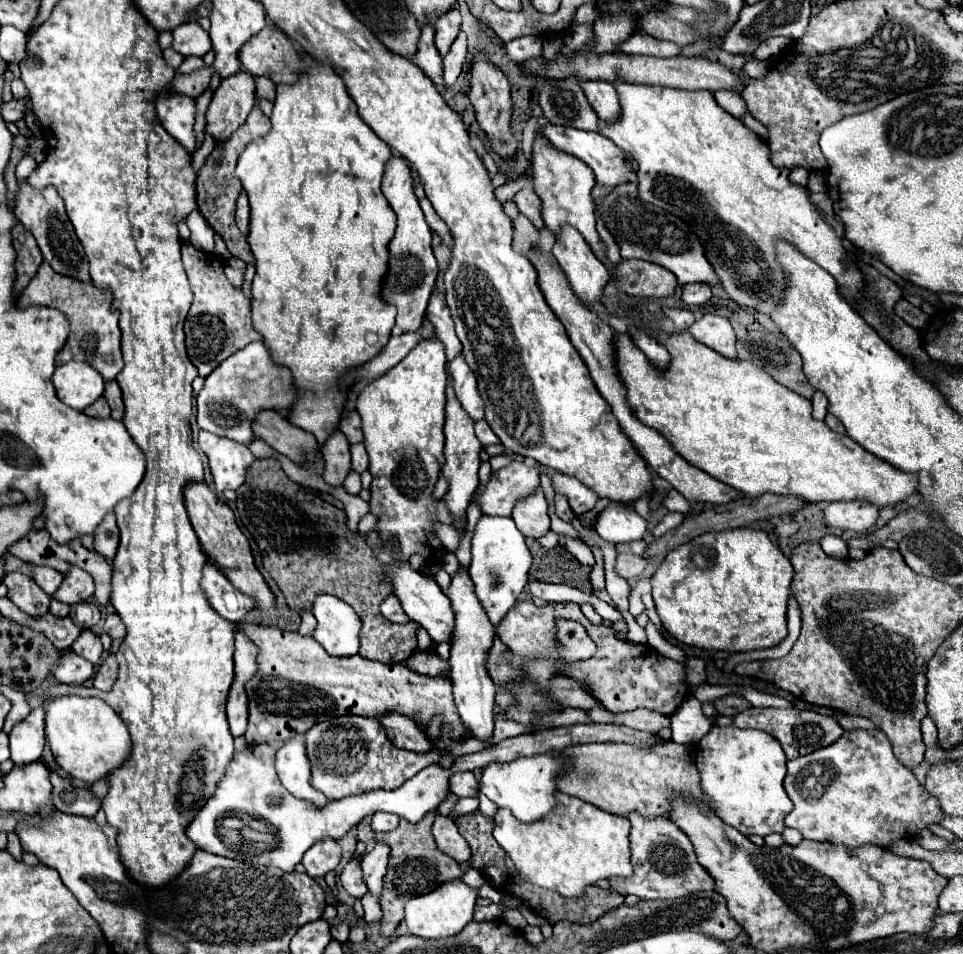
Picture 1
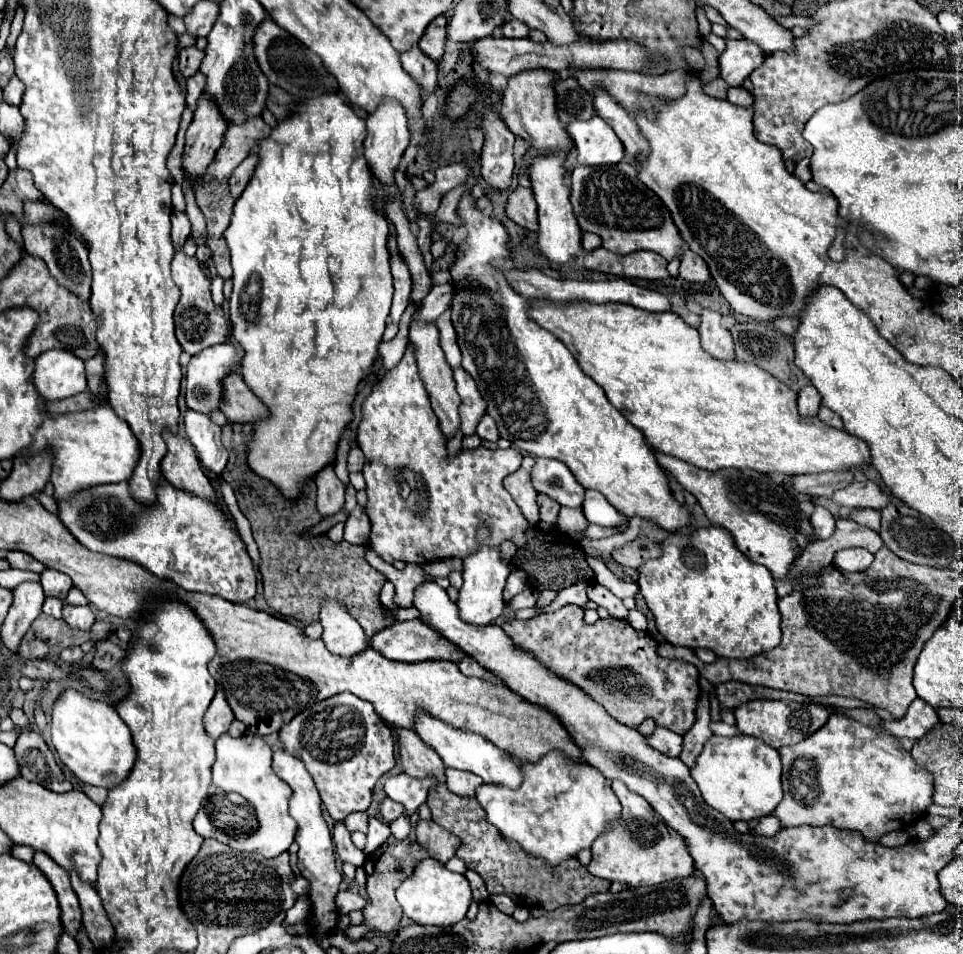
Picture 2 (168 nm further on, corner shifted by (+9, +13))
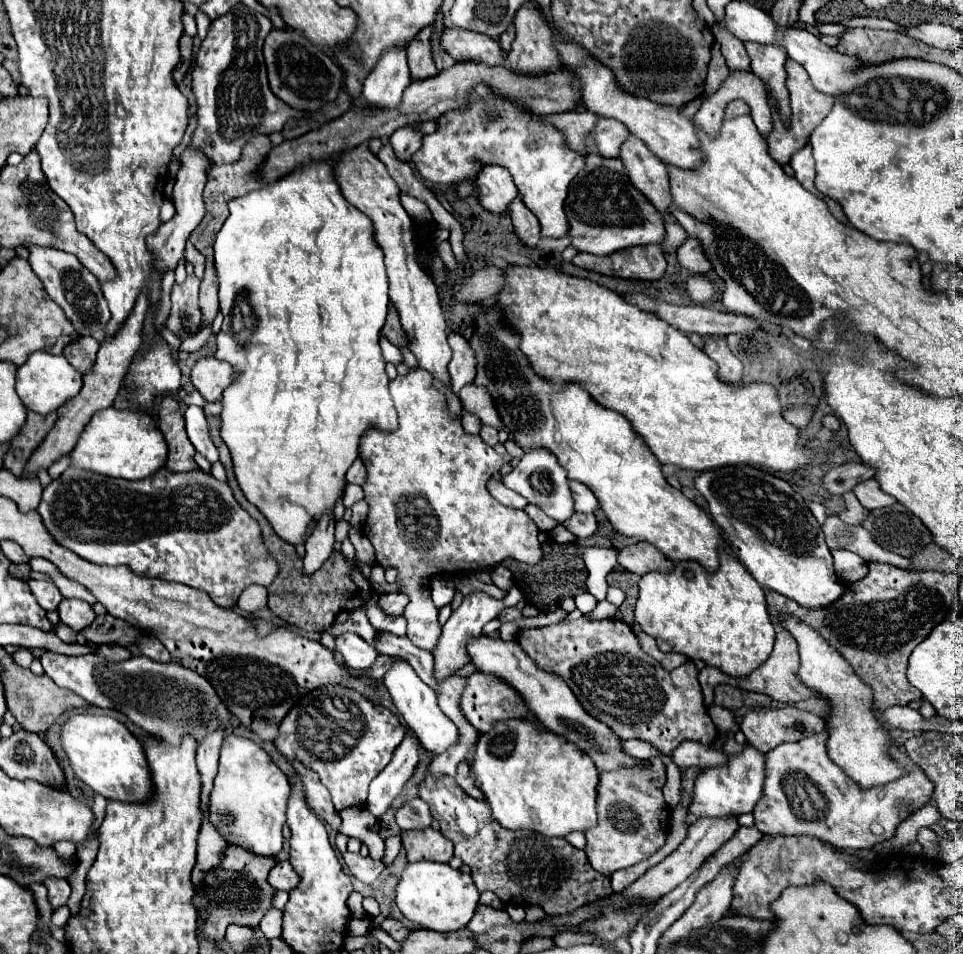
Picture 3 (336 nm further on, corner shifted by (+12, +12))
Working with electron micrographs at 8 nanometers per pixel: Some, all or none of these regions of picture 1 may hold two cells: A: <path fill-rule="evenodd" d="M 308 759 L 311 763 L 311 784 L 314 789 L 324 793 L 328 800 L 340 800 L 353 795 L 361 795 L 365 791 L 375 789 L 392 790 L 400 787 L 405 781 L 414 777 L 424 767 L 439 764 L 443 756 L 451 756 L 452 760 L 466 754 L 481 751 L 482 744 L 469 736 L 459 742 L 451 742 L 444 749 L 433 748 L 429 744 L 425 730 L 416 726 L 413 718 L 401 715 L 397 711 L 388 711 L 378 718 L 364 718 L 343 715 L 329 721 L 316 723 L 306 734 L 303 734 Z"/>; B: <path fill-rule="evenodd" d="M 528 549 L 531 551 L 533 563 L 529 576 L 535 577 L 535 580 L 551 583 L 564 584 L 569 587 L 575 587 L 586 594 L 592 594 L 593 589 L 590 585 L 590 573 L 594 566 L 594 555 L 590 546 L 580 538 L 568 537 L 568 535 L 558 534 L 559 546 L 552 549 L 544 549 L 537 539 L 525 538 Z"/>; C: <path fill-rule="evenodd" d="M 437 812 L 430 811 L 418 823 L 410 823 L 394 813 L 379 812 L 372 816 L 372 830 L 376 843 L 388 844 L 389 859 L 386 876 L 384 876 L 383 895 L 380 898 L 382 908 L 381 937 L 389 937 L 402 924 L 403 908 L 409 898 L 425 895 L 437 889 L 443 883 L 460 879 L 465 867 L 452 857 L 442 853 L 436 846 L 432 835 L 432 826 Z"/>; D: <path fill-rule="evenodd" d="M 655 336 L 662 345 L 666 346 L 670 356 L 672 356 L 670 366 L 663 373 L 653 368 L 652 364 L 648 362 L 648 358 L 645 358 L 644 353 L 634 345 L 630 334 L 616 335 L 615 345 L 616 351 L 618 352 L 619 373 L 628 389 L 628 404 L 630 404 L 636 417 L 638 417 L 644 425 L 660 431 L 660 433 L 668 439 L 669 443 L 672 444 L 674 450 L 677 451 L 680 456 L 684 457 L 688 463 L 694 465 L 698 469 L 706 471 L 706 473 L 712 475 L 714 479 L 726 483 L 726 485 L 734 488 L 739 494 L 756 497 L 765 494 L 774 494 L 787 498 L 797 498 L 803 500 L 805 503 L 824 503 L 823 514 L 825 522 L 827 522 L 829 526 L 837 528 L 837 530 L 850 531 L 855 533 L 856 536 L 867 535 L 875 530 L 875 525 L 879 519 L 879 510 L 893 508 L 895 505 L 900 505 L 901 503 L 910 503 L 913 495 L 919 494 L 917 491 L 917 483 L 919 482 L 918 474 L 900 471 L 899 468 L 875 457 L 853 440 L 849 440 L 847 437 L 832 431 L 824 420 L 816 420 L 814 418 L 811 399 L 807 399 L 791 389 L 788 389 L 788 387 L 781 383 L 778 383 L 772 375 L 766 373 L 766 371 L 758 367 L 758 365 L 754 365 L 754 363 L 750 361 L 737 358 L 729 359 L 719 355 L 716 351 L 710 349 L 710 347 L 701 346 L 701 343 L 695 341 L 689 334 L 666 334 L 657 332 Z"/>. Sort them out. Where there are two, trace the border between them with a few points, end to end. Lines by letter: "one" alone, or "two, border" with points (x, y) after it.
A: two, border (377, 718), (376, 720), (383, 729), (385, 736), (396, 746), (418, 752), (433, 749)
B: two, border (559, 546), (561, 545), (582, 564), (592, 566)
C: two, border (399, 818), (398, 824), (391, 830), (375, 832)
D: two, border (824, 505), (830, 501), (865, 501), (878, 510)

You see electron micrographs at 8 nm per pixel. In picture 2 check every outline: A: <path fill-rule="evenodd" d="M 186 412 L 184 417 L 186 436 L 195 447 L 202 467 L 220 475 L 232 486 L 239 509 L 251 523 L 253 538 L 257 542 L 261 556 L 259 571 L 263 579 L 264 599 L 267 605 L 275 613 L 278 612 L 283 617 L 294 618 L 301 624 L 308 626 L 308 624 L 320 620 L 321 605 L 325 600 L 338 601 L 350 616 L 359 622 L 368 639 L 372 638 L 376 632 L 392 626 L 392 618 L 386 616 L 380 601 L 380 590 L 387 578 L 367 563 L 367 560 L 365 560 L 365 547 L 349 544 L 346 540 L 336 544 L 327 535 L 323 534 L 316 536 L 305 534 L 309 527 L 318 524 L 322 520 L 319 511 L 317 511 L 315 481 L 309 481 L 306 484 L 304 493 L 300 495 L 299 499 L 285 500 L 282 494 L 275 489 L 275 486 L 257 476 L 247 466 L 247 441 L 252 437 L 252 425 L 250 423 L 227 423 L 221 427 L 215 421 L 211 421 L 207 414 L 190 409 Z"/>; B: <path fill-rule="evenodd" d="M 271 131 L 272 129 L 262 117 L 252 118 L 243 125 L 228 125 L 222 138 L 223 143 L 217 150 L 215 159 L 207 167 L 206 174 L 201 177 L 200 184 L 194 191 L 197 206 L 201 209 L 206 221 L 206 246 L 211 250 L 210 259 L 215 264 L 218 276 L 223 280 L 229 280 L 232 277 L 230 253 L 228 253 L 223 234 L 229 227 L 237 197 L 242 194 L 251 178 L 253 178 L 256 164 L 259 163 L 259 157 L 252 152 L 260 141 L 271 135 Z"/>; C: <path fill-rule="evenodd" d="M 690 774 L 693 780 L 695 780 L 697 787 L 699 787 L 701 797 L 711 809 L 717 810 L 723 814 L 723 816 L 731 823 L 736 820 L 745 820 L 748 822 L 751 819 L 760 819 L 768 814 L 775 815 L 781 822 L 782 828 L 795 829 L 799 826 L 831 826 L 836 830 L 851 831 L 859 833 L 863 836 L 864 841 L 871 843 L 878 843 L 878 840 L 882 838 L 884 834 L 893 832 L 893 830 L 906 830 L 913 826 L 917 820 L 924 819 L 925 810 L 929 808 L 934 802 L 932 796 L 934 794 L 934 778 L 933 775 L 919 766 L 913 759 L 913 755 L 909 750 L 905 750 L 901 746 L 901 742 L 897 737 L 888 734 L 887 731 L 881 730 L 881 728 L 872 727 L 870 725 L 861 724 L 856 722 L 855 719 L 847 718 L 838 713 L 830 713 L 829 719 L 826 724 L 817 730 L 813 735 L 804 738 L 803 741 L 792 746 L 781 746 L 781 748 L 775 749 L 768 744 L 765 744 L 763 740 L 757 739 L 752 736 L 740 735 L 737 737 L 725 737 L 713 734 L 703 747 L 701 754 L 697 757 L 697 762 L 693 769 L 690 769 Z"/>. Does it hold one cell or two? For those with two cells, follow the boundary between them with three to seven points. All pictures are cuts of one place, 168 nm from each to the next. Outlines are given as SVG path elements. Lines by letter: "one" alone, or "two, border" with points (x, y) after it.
A: two, border (222, 427), (220, 441), (226, 449), (228, 457), (220, 474)
B: two, border (251, 154), (231, 173), (229, 188), (236, 198)
C: two, border (778, 749), (781, 763), (780, 781), (782, 796), (772, 810), (772, 813)

